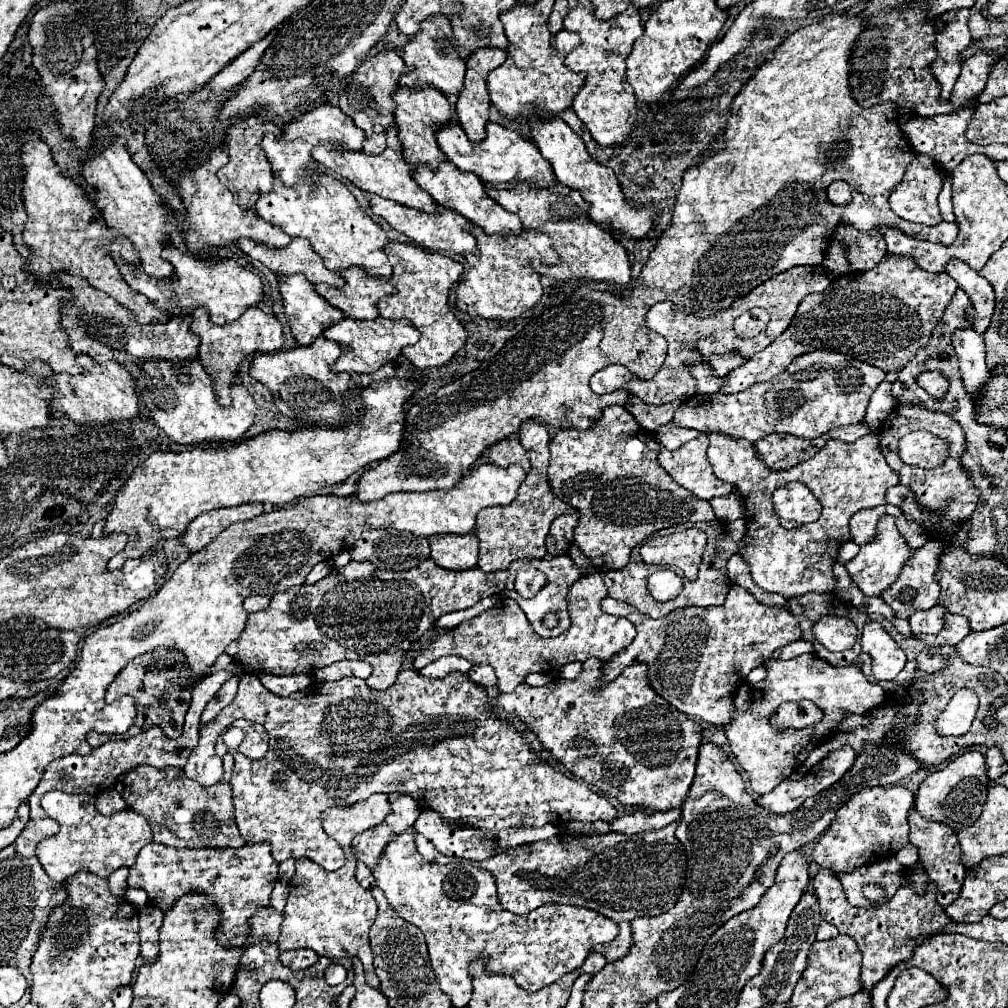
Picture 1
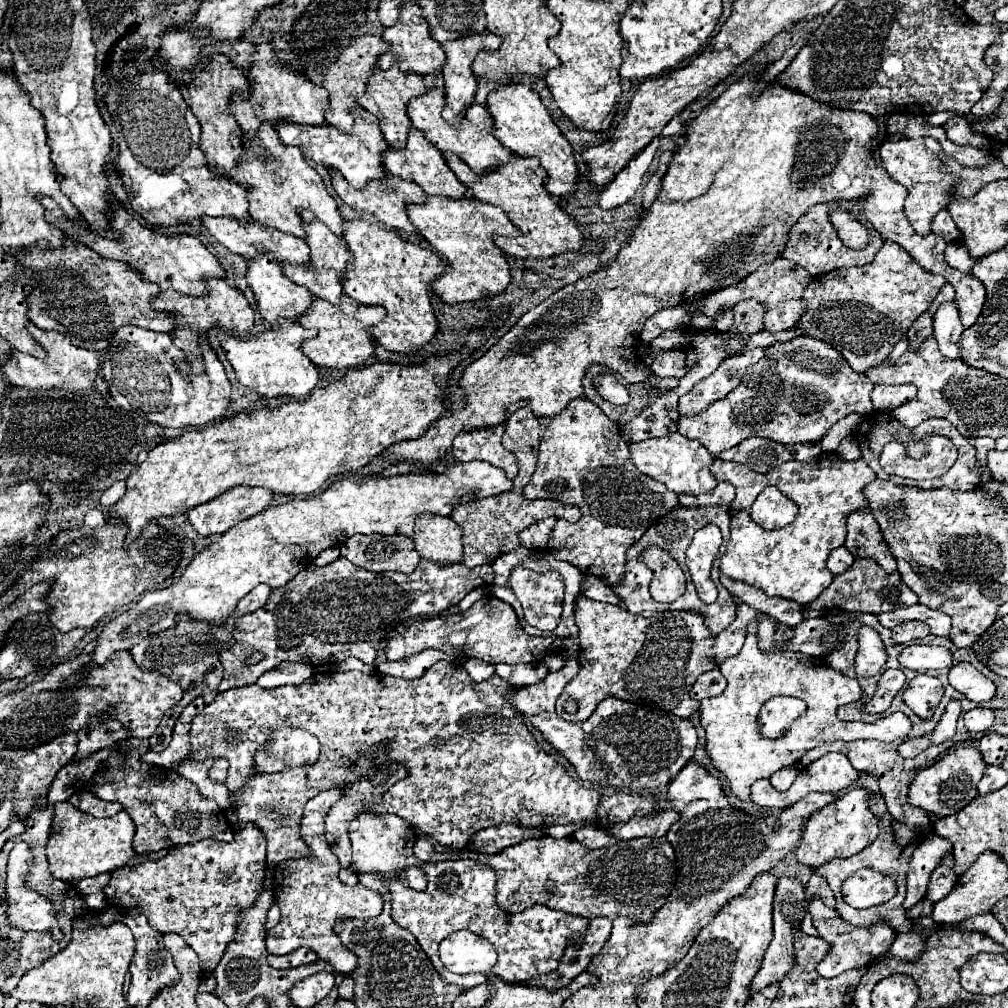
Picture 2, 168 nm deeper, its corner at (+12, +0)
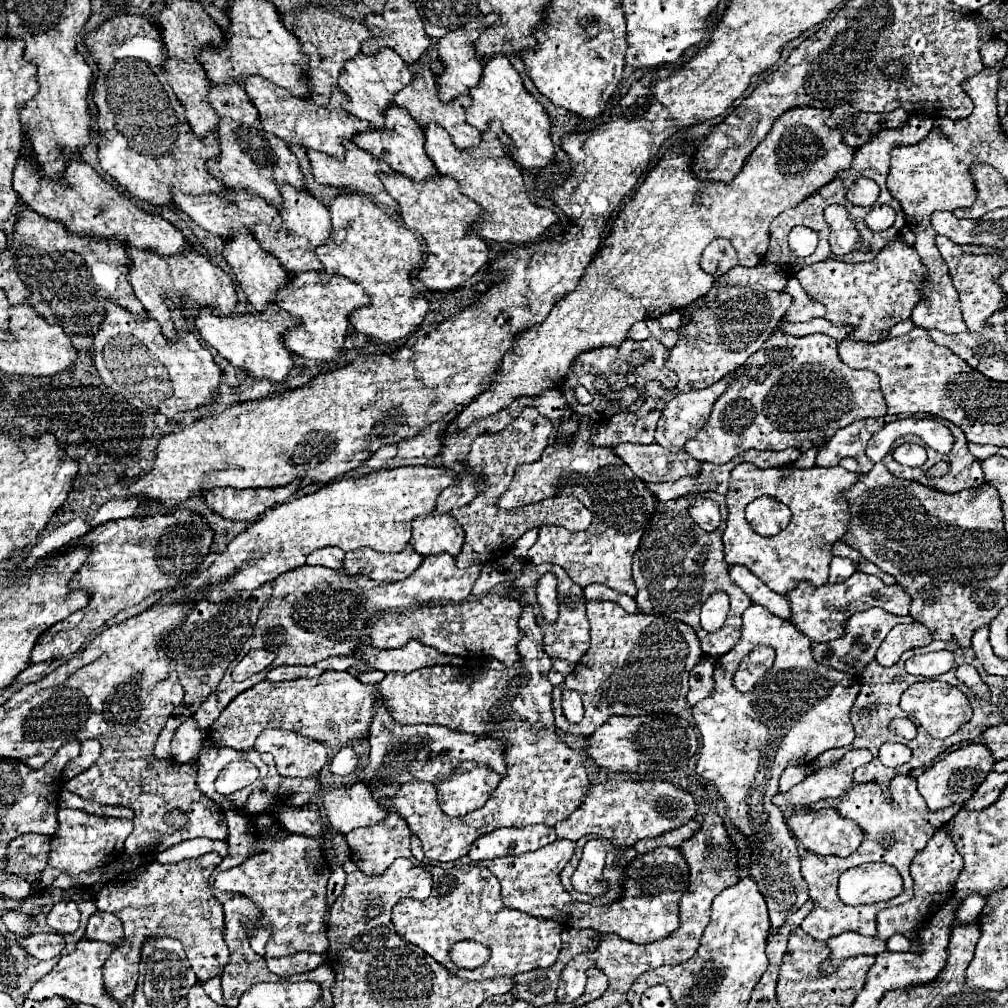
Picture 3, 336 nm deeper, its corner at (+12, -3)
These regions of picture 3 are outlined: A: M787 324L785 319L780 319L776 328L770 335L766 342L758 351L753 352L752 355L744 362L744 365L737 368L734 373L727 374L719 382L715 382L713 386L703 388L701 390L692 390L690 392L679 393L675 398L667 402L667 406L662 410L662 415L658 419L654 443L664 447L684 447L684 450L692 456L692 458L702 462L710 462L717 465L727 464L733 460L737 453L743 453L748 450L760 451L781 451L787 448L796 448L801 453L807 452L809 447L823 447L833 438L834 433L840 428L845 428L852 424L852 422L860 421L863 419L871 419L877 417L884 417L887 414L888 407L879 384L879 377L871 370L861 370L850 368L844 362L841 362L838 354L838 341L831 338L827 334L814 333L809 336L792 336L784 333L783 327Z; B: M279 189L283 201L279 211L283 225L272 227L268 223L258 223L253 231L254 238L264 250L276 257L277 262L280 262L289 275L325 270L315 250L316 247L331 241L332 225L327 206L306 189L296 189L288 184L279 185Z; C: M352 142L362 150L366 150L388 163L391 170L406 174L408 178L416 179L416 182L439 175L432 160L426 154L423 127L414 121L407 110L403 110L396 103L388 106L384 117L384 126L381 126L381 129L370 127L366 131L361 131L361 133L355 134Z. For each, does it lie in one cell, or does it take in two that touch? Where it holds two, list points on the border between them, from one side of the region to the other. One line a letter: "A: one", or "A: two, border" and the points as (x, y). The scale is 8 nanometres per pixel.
A: two, border (732, 373), (730, 381), (713, 402), (705, 424), (684, 446)
B: one
C: one

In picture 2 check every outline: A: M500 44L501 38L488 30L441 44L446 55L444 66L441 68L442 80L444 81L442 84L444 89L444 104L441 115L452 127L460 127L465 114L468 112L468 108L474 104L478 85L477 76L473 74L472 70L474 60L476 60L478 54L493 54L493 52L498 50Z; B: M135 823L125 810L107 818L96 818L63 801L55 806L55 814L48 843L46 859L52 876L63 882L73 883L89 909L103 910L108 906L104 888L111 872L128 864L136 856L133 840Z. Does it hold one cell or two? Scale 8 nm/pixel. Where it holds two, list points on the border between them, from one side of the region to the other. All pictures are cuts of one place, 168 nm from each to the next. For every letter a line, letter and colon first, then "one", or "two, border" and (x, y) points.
A: one
B: two, border (110, 872), (99, 872), (91, 877), (79, 878), (73, 883)

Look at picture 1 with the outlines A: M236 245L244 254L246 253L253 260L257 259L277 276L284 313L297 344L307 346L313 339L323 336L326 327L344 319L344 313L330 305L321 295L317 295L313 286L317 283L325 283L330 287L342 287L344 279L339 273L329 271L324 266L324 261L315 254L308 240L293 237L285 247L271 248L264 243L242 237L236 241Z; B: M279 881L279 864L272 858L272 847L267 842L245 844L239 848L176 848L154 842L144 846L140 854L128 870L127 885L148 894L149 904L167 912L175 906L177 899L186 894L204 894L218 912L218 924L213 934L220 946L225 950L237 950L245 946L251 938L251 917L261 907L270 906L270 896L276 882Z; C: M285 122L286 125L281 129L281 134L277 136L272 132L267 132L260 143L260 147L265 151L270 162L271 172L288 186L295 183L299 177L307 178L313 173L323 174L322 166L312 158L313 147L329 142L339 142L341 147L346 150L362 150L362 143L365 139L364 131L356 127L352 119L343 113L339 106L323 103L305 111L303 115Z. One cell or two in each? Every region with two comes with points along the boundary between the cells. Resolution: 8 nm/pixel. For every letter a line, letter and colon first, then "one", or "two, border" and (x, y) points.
A: two, border (277, 276), (280, 274), (301, 273), (313, 284)
B: one
C: one

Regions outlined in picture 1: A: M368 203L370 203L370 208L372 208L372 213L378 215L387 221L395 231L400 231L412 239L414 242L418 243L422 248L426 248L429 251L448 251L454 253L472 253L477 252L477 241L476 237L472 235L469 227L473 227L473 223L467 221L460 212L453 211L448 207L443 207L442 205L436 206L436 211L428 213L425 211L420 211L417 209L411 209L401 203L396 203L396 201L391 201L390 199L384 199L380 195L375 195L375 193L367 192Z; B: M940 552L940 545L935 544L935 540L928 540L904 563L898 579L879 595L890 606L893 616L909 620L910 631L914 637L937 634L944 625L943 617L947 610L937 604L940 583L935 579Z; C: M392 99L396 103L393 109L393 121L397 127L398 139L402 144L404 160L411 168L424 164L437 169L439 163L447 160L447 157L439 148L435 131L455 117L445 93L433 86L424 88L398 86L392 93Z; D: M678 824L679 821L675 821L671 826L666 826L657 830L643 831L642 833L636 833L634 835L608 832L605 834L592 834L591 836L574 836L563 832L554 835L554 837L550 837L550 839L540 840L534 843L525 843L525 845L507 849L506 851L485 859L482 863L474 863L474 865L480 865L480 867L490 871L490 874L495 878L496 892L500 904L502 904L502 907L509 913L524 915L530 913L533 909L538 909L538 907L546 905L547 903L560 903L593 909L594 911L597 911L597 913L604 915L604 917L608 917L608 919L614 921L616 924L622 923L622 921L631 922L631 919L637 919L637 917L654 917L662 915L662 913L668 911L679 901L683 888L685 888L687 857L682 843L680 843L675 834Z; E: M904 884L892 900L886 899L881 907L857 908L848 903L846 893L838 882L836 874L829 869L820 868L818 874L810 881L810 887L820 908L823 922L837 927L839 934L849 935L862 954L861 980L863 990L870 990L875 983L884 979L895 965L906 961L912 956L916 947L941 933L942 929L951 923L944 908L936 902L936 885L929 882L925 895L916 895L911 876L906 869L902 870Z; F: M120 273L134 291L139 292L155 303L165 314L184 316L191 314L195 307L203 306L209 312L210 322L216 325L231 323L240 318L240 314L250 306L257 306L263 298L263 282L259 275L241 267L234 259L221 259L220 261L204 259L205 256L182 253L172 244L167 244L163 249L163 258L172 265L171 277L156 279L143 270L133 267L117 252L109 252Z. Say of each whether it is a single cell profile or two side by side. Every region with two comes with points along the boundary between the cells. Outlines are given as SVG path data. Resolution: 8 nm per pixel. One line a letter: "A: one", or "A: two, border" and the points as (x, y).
A: one
B: two, border (937, 604), (926, 609), (916, 610), (909, 619)
C: one
D: one
E: one
F: one

